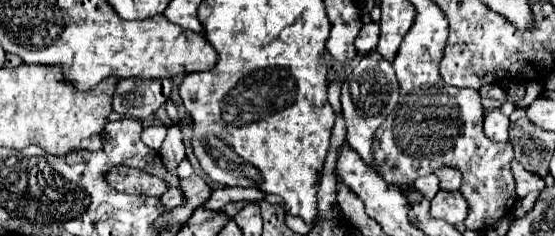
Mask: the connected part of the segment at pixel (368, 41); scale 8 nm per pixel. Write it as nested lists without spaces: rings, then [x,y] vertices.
[[[377,23],[363,25],[361,31],[359,31],[359,35],[357,35],[357,39],[355,39],[355,47],[361,53],[373,51],[375,45],[377,45],[377,39],[379,39],[379,25]]]

